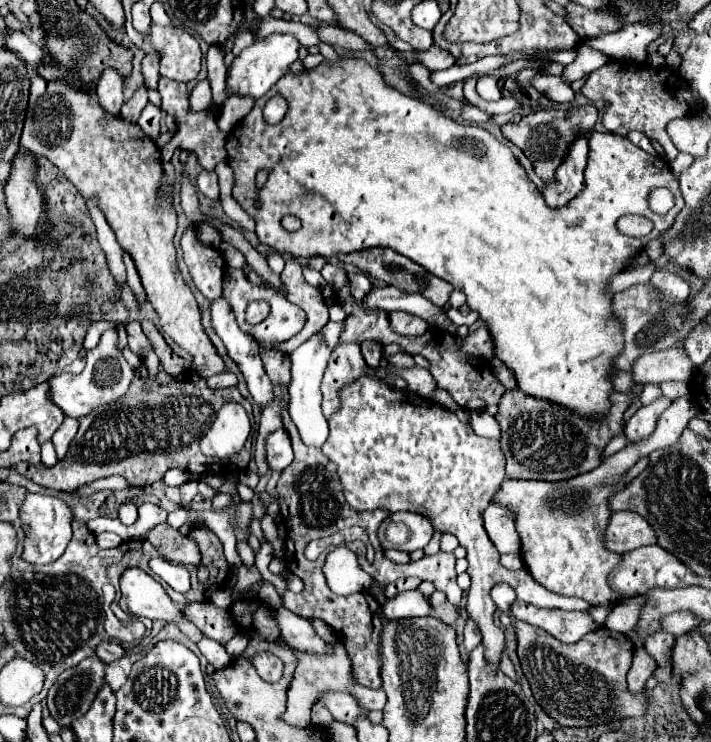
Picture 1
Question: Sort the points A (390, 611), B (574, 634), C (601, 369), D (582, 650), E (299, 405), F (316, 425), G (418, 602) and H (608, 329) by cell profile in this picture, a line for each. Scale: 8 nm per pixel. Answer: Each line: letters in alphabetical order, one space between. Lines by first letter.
A G
B
C H
D
E F

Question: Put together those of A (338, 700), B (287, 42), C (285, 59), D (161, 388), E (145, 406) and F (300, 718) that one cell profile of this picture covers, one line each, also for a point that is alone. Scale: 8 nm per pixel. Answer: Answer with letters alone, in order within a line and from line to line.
A
B C
D E
F

